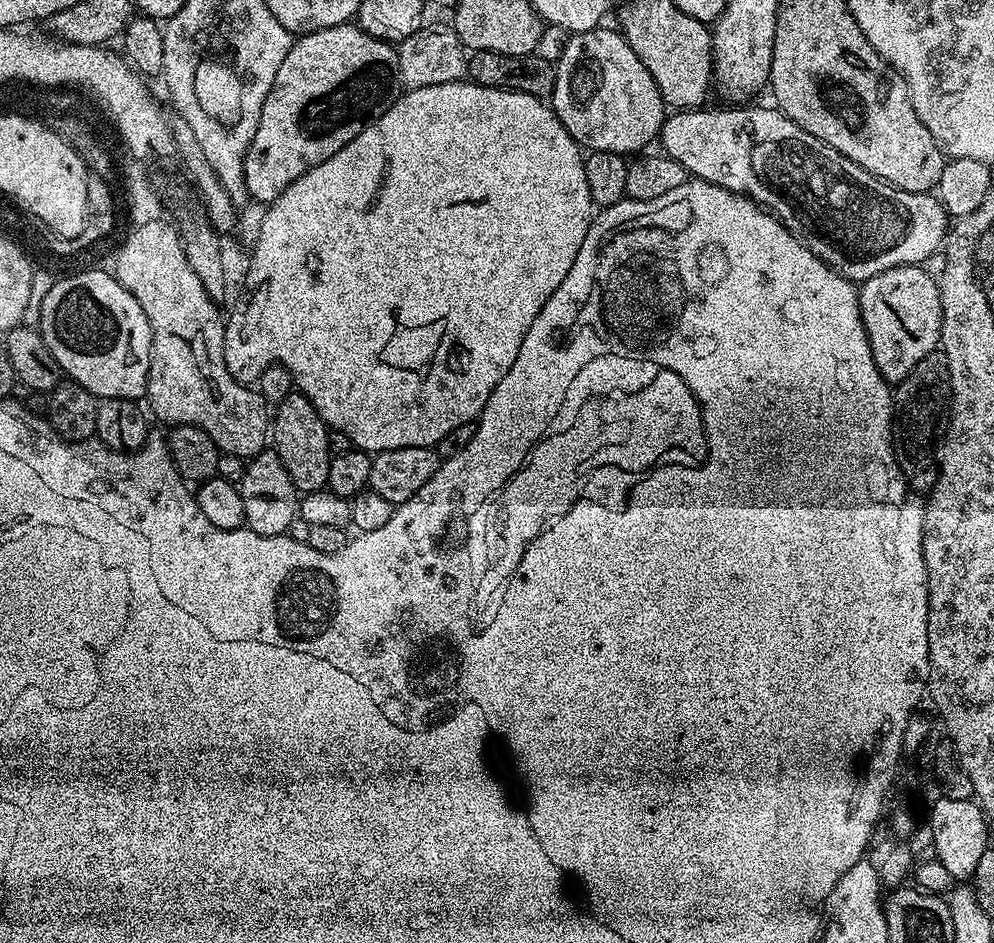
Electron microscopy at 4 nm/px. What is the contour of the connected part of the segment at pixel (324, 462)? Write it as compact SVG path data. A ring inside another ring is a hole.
M288 395L275 409L270 424L270 440L274 451L282 458L282 466L286 466L297 493L319 492L327 485L333 458L328 448L329 431L328 425L320 419L312 403L302 395Z

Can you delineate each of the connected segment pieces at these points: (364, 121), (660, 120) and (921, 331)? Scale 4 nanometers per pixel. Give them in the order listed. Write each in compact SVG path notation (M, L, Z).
M352 22L339 24L333 28L318 30L317 32L311 32L310 34L299 37L299 39L293 43L290 54L286 54L285 60L282 61L282 66L278 66L278 74L274 74L274 86L270 86L270 94L266 94L266 102L262 102L262 118L258 122L258 130L250 142L248 153L244 159L245 193L247 193L251 199L253 196L253 198L260 203L260 206L271 204L272 201L278 198L278 194L282 194L282 190L286 190L286 186L290 186L295 180L302 178L302 174L306 174L314 166L326 162L326 158L330 158L338 150L342 150L342 146L349 144L370 121L377 120L377 118L394 103L398 95L398 89L401 87L396 53L397 49L387 40L379 40L378 37L372 37Z
M601 26L567 37L568 45L561 50L560 60L555 61L556 81L550 97L550 107L562 122L562 126L566 126L566 130L577 144L585 149L594 152L640 154L647 149L644 147L651 140L653 143L659 137L660 127L664 125L666 119L666 105L654 78L650 78L650 70L646 70L638 54L630 50L624 35L615 27L612 28Z
M903 264L890 270L882 270L859 285L860 317L870 342L870 354L874 354L874 366L887 380L889 385L900 384L926 358L926 354L940 348L942 334L942 302L940 301L940 285L935 275L927 272L927 267L915 264Z

